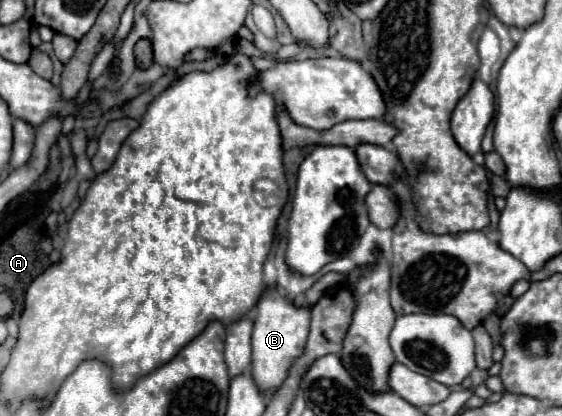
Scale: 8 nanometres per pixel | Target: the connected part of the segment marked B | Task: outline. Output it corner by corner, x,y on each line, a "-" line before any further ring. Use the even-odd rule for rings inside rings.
275,288
265,290
257,306
259,306
259,312
253,326
251,378
265,396
271,396
285,382
289,368
305,350
311,312
309,308
295,308
295,304
289,302
285,296
281,296

